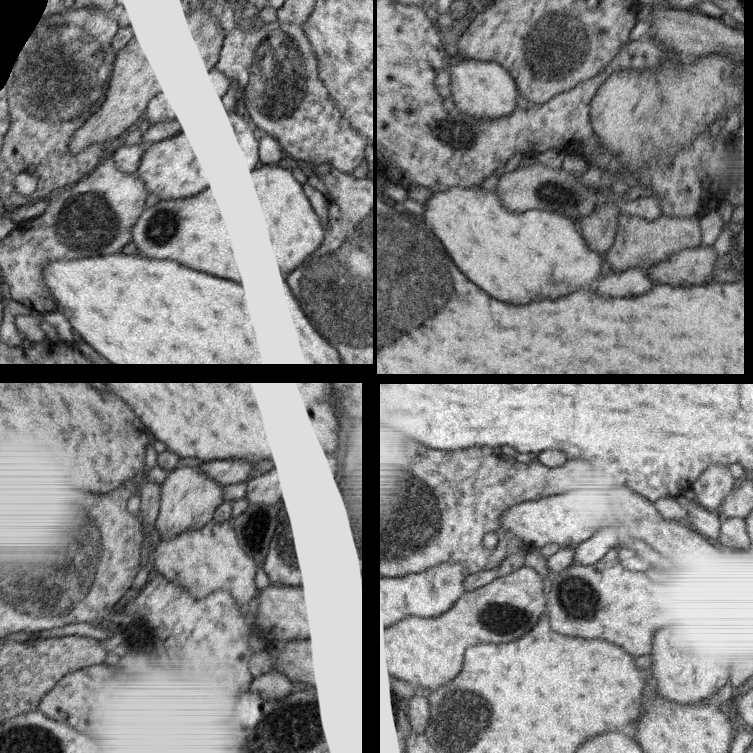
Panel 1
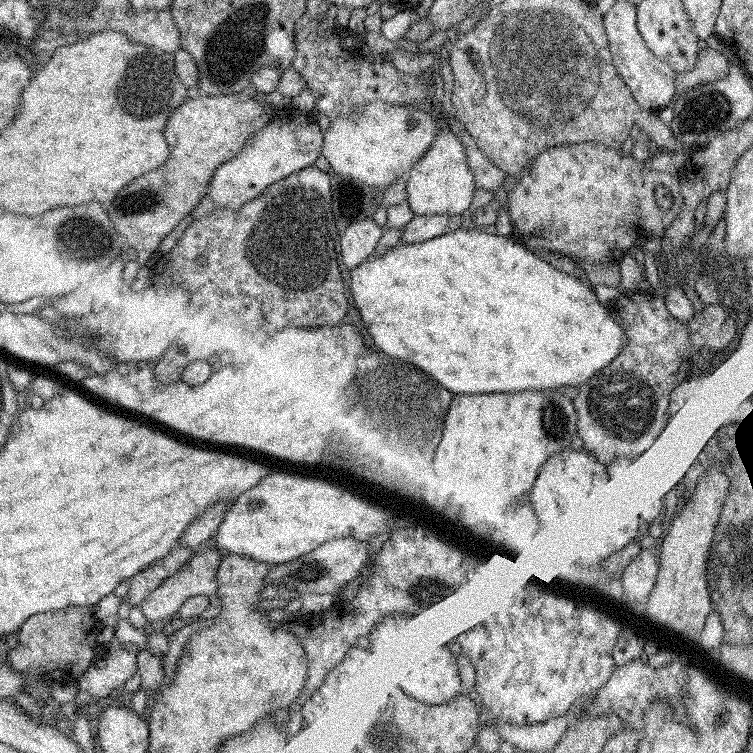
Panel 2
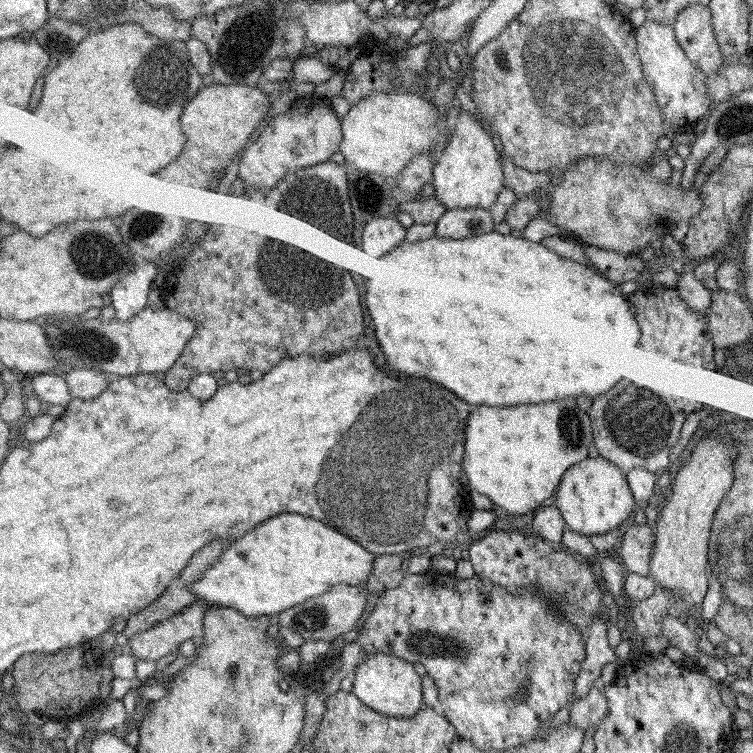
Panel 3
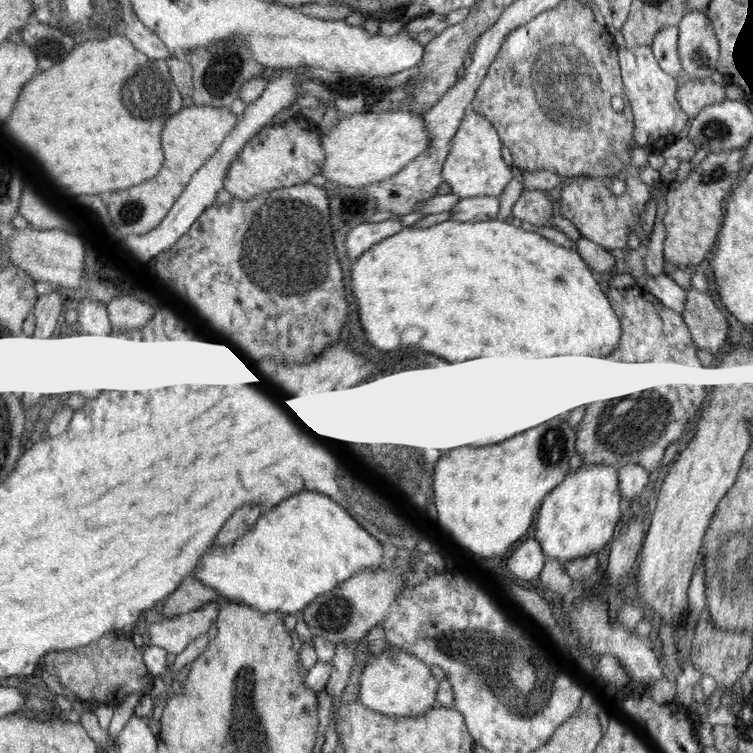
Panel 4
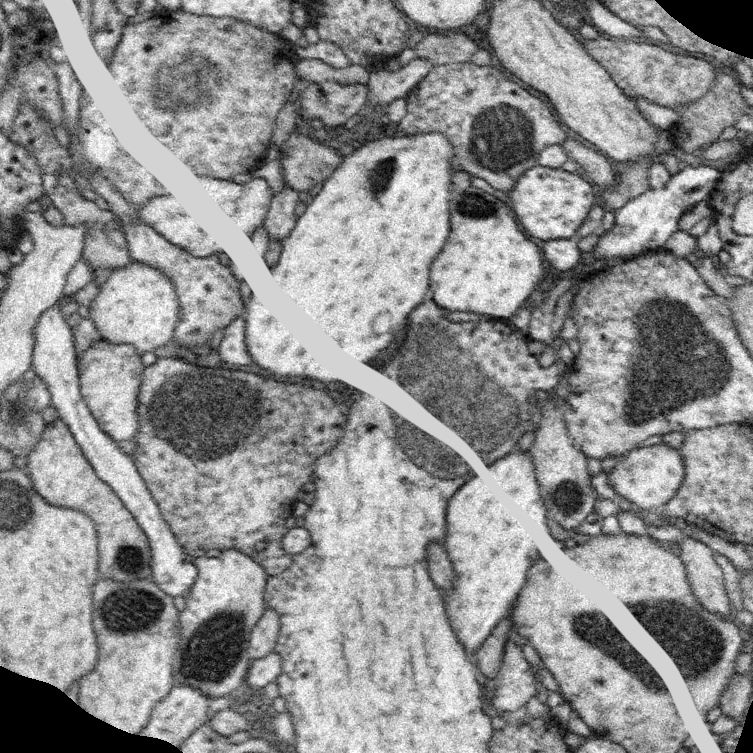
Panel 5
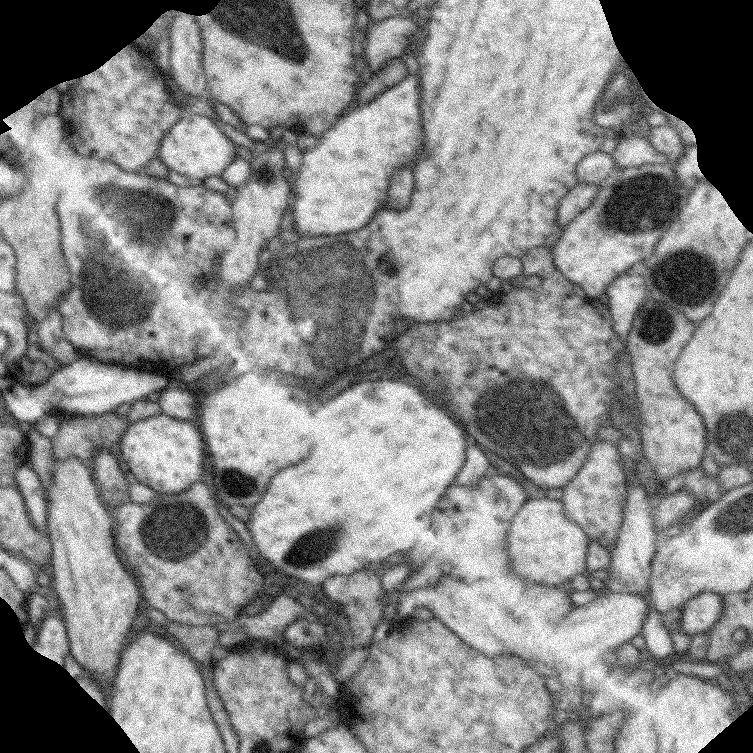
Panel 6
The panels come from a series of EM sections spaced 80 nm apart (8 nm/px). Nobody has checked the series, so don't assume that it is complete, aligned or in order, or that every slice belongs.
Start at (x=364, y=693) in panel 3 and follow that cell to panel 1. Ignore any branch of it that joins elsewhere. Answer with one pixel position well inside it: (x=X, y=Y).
(x=481, y=91)

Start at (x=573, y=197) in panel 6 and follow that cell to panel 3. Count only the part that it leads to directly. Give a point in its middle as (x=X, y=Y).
(x=86, y=384)

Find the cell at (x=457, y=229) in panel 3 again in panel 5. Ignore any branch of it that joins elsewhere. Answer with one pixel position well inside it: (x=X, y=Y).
(x=281, y=219)

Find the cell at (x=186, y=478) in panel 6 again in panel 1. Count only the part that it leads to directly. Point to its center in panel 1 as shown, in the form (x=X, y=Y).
(x=181, y=165)

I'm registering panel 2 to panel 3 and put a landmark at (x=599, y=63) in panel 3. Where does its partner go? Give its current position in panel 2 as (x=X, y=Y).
(x=567, y=55)

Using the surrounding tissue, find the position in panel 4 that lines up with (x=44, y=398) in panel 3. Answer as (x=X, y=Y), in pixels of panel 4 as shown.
(x=82, y=326)

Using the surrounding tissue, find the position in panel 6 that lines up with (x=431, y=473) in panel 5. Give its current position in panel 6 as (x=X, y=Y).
(x=361, y=260)

